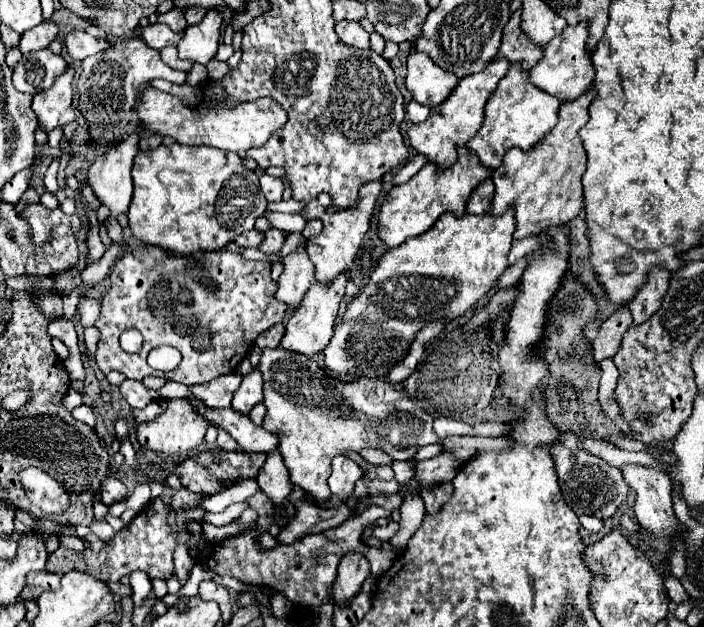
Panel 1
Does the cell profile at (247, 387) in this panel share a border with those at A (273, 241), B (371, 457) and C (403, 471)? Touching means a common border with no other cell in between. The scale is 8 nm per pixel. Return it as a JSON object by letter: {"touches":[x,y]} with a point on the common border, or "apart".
{"A":"apart","B":"apart","C":"apart"}

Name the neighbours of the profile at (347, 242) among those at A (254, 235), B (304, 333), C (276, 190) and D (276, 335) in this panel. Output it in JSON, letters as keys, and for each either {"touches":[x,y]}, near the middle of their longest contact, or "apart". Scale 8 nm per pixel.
{"A":"apart","B":{"touches":[332,279]},"C":"apart","D":"apart"}

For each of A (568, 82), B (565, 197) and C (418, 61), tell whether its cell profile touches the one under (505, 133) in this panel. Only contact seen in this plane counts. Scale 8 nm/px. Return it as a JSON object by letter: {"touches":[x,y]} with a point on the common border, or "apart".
{"A":{"touches":[542,90]},"B":{"touches":[534,145]},"C":"apart"}

